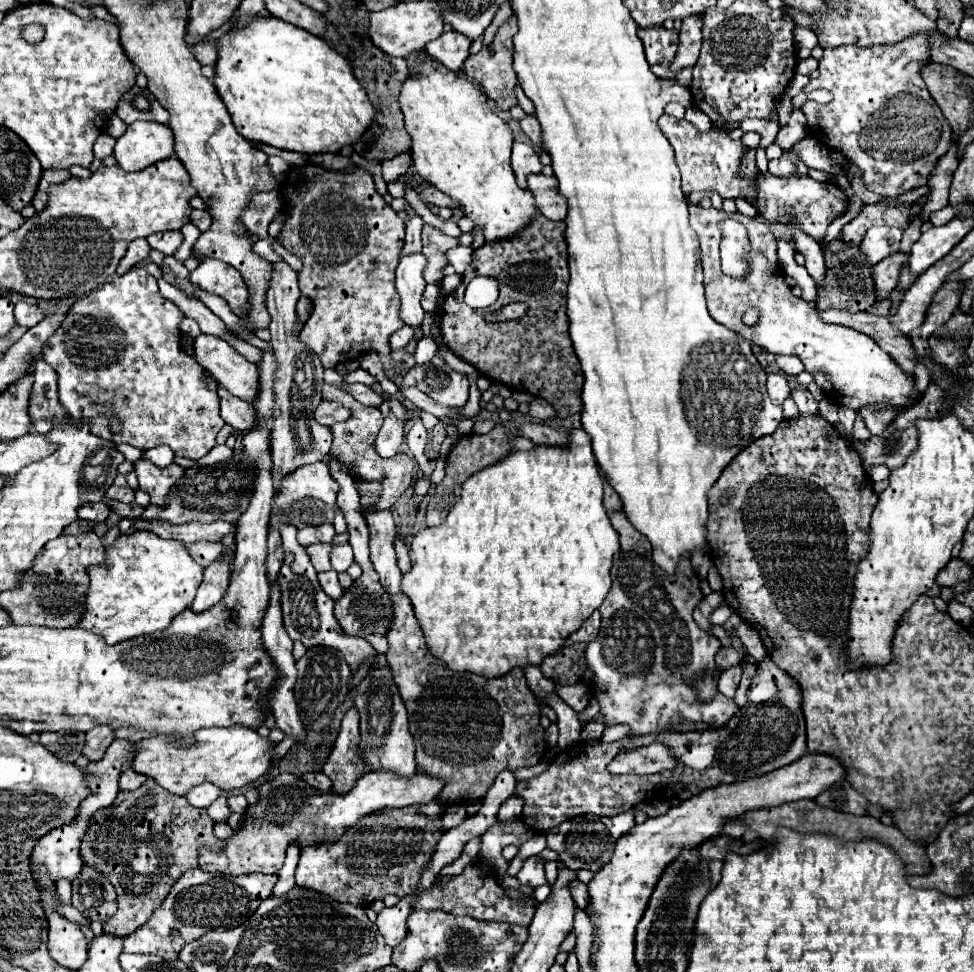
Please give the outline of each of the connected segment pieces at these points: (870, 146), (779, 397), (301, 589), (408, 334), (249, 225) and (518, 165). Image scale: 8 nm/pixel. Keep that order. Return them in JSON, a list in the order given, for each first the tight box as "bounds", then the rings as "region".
[{"bounds":[802,32,952,196],"region":[[[924,32],[904,38],[904,42],[896,42],[892,46],[838,46],[824,50],[818,66],[818,78],[810,80],[804,88],[804,92],[826,88],[834,96],[830,104],[808,100],[802,106],[802,112],[808,120],[808,134],[856,164],[862,172],[862,182],[868,186],[868,190],[880,196],[898,196],[908,188],[926,184],[936,160],[948,150],[952,140],[952,130],[928,94],[920,74],[920,66],[924,66],[926,60],[930,60],[930,36]]]},{"bounds":[768,374,792,404],"region":[[[768,374],[768,396],[774,404],[782,404],[792,394],[788,380],[782,374]]]},{"bounds":[278,524,378,672],"region":[[[286,524],[286,526],[282,526],[280,534],[282,534],[286,558],[284,558],[278,582],[280,582],[280,590],[282,590],[280,604],[282,604],[284,626],[286,626],[288,636],[292,636],[294,640],[300,640],[306,648],[310,648],[310,646],[328,646],[328,648],[340,650],[344,654],[348,666],[352,668],[352,672],[358,672],[360,666],[366,660],[376,660],[378,658],[376,648],[364,638],[346,636],[342,632],[342,628],[338,626],[338,622],[334,618],[334,600],[328,598],[328,594],[324,594],[322,586],[318,584],[316,570],[314,570],[308,554],[304,552],[304,548],[296,540],[296,526]]]},{"bounds":[390,326,422,350],"region":[[[404,326],[400,328],[398,332],[394,332],[390,336],[390,346],[392,350],[398,350],[398,348],[404,348],[412,338],[422,338],[422,328],[412,328],[412,326]]]},{"bounds":[240,190,282,240],"region":[[[276,190],[268,192],[252,192],[246,210],[240,212],[240,222],[246,230],[262,240],[268,240],[268,224],[274,220],[278,210],[282,208],[282,200]]]},{"bounds":[512,142,542,188],"region":[[[514,142],[512,146],[512,170],[516,174],[518,186],[526,188],[526,176],[528,174],[538,174],[542,170],[542,164],[538,160],[538,154],[532,150],[532,146]]]}]

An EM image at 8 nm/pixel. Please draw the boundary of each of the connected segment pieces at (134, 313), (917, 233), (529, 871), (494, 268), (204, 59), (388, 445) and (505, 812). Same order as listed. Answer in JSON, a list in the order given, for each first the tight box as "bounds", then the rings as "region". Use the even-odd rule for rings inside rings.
[{"bounds":[42,266,224,460],"region":[[[134,266],[122,276],[115,274],[112,281],[77,300],[42,354],[58,374],[60,404],[74,418],[90,416],[92,432],[116,444],[126,442],[146,450],[166,444],[174,454],[194,460],[208,454],[216,444],[214,440],[224,420],[218,414],[218,394],[208,390],[202,366],[186,352],[180,352],[178,326],[182,316],[174,302],[160,296],[156,278],[142,266]],[[108,408],[112,408],[122,422],[120,434],[112,434],[108,428]]]},{"bounds":[900,214,922,254],"region":[[[920,214],[916,216],[913,222],[904,230],[904,236],[902,236],[902,244],[900,244],[900,250],[904,250],[906,254],[910,252],[910,246],[912,242],[916,242],[921,236],[922,220]]]},{"bounds":[516,856,546,888],"region":[[[530,856],[530,858],[524,862],[522,870],[516,874],[516,878],[518,878],[518,882],[520,882],[522,886],[530,886],[530,888],[536,888],[536,886],[540,886],[540,884],[546,884],[542,858]]]},{"bounds":[436,214,584,418],"region":[[[542,214],[536,216],[536,220],[522,230],[512,240],[498,240],[488,242],[482,248],[474,250],[472,262],[468,270],[462,274],[462,284],[448,296],[444,296],[440,310],[436,312],[440,316],[438,328],[442,334],[442,342],[464,362],[472,364],[482,376],[496,384],[506,384],[510,388],[516,388],[514,392],[528,392],[536,398],[544,398],[548,404],[554,406],[556,416],[566,418],[570,414],[576,414],[582,410],[582,380],[584,374],[580,370],[578,358],[572,348],[572,340],[568,336],[568,316],[566,316],[566,284],[568,284],[568,264],[566,264],[566,242],[564,242],[564,222],[552,222],[544,218]],[[476,276],[490,276],[498,280],[500,284],[500,296],[498,302],[490,308],[476,310],[462,302],[466,284]],[[510,302],[524,302],[528,306],[528,312],[518,320],[508,322],[488,322],[486,316],[498,312],[502,306]]]},{"bounds":[192,40,218,64],"region":[[[208,40],[208,42],[200,42],[200,44],[192,46],[192,54],[196,56],[196,60],[200,64],[214,64],[218,60],[216,40]]]},{"bounds":[376,402,406,458],"region":[[[384,402],[380,406],[380,412],[384,414],[384,424],[382,424],[382,430],[376,438],[376,452],[384,458],[390,458],[396,452],[400,452],[406,430],[404,430],[404,422],[400,422],[396,418],[396,414],[390,410],[388,402]]]},{"bounds":[498,796,522,824],"region":[[[510,796],[502,806],[500,806],[500,812],[498,812],[498,822],[504,824],[504,822],[514,822],[522,816],[522,800],[518,796]]]}]

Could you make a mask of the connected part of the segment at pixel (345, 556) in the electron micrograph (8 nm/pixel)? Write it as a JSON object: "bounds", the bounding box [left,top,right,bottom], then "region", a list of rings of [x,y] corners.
{"bounds":[330,544,354,572],"region":[[[338,544],[338,546],[334,546],[332,552],[330,552],[330,560],[332,560],[332,568],[336,572],[346,572],[348,566],[354,562],[350,544]]]}

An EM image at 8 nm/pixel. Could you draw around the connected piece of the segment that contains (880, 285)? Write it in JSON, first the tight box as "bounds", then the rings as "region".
{"bounds":[874,252,908,298],"region":[[[896,252],[874,266],[874,282],[880,298],[886,298],[894,290],[894,286],[898,284],[900,270],[906,262],[908,262],[908,256],[904,252]]]}

